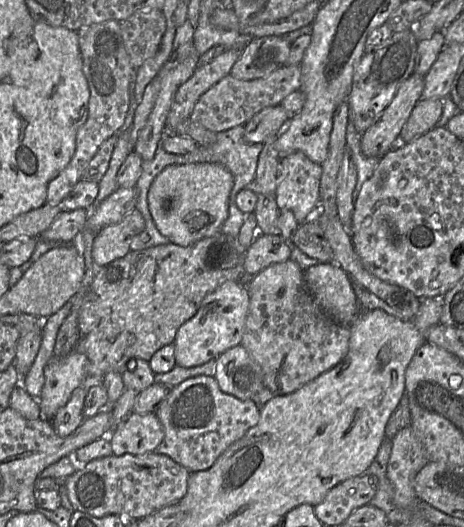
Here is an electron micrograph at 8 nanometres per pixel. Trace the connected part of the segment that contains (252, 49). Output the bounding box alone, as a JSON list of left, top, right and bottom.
[230,36,291,81]

